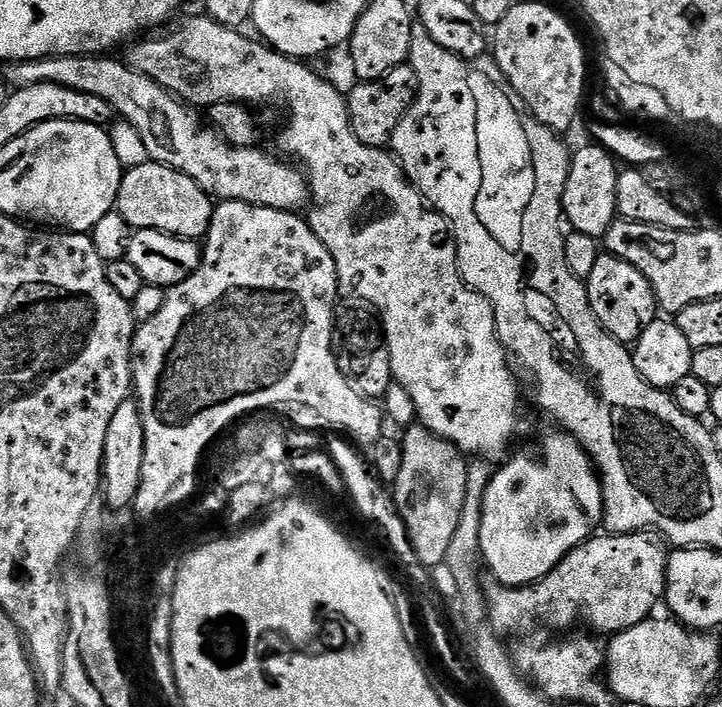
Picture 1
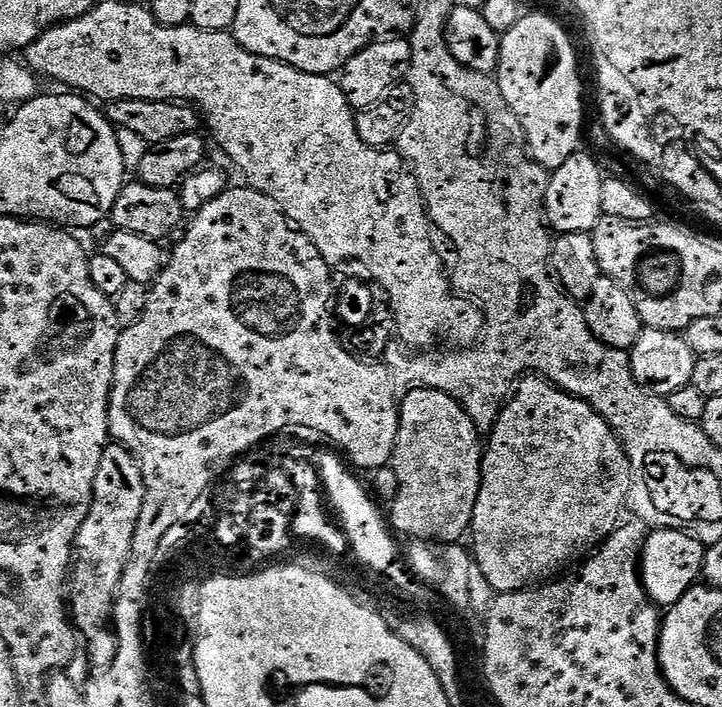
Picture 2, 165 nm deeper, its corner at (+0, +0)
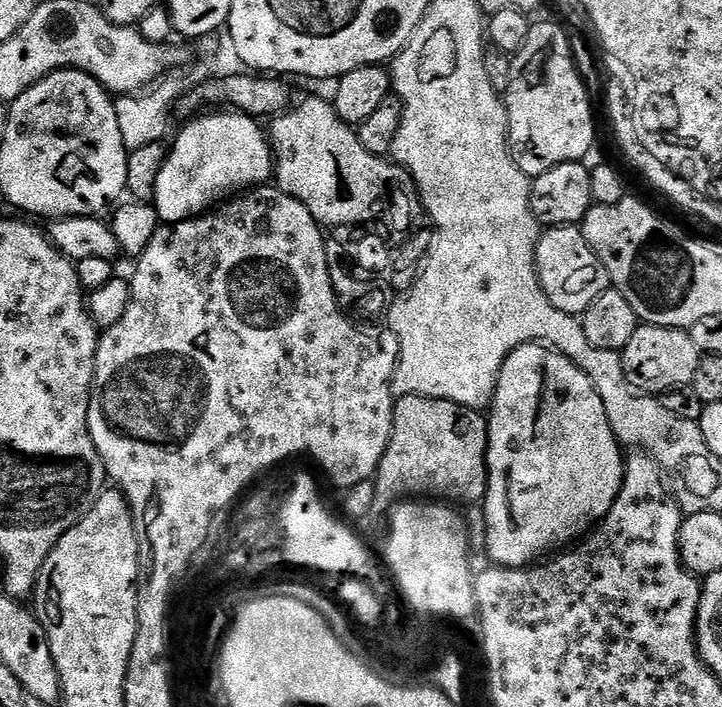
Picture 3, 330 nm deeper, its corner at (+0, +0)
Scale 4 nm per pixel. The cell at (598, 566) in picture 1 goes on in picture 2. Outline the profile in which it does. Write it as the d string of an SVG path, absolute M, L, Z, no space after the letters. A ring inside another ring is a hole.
M658 528L649 531L644 539L644 549L640 552L640 574L644 589L652 603L667 610L677 604L689 590L697 587L704 571L706 545L690 532L673 528Z

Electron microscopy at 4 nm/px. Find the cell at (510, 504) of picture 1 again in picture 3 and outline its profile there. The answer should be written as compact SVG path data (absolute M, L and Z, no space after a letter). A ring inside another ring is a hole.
M541 343L524 344L511 352L500 371L486 419L488 489L482 509L484 544L493 565L527 568L543 561L553 550L579 541L606 518L622 490L626 456L620 453L622 445L610 426L610 418L606 418L606 406L598 398L594 382L570 358Z

